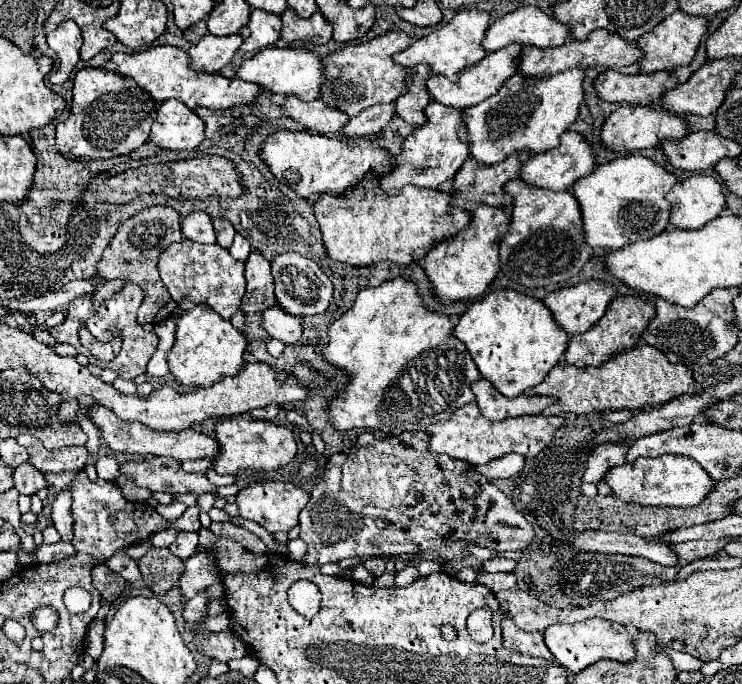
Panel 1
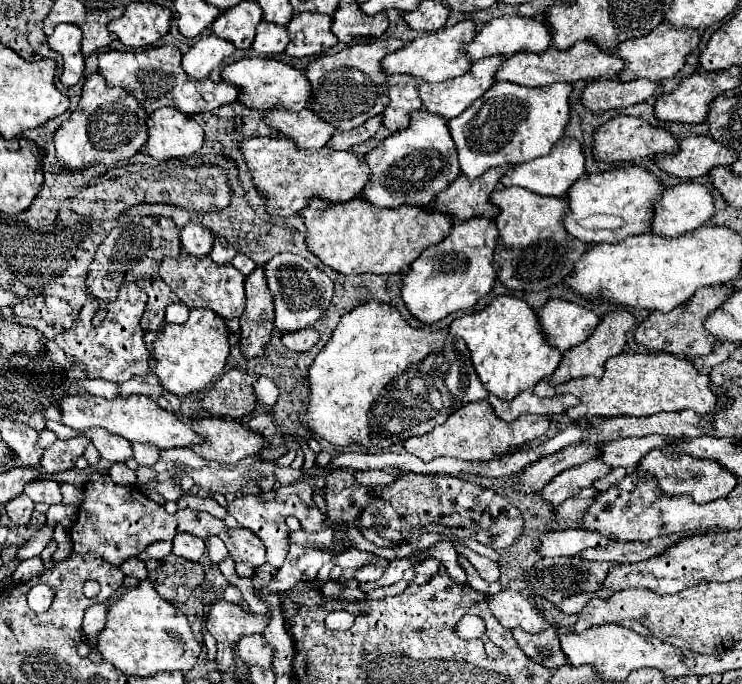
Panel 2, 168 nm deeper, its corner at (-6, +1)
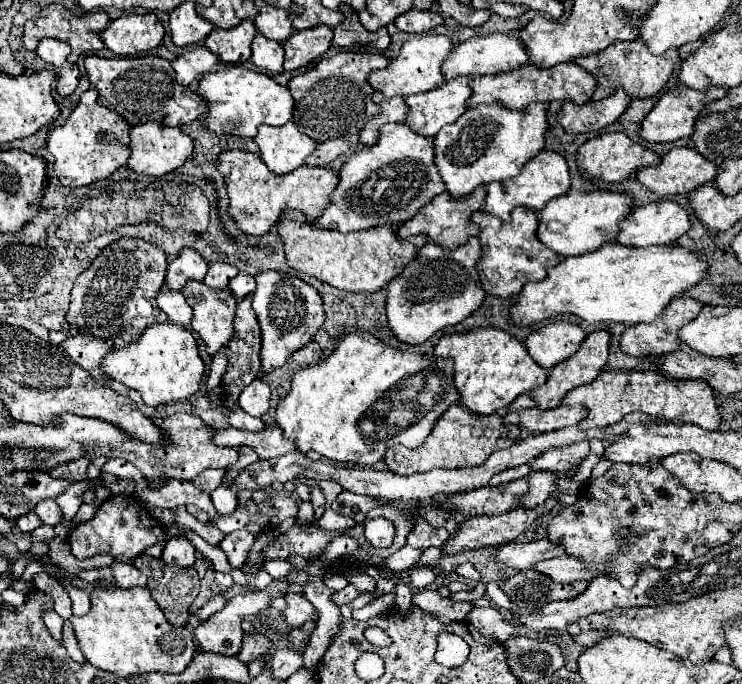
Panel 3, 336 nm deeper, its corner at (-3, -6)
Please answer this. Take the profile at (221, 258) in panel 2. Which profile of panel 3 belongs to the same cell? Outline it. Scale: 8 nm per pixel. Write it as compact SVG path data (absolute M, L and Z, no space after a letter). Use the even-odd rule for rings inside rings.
M211 263L209 271L205 275L205 285L209 285L211 289L227 289L227 283L239 273L239 269L235 265L229 263Z

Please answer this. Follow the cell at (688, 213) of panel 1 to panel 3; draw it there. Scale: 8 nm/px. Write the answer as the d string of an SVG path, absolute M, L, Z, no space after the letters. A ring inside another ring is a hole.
M661 199L637 207L619 227L619 243L627 247L651 247L675 243L691 229L691 219L677 201Z

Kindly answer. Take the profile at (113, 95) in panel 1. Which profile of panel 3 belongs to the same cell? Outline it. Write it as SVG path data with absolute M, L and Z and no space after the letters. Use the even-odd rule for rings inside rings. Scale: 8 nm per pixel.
M91 87L81 95L79 105L73 109L65 125L49 131L47 149L55 157L55 175L63 185L81 187L91 181L107 179L119 167L127 165L127 131L131 125L115 111L99 105L97 91Z

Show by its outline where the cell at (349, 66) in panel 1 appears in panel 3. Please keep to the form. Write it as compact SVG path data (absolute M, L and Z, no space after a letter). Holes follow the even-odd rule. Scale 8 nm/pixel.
M341 51L331 59L323 59L319 61L315 67L311 67L309 71L295 75L289 81L289 91L295 99L295 113L293 113L293 121L297 123L299 131L307 133L309 137L317 139L319 143L327 141L327 139L337 139L343 135L355 135L361 131L361 127L375 117L375 111L379 111L379 107L375 107L373 103L373 87L369 87L369 73L375 69L383 69L389 65L389 59L381 53L355 53L355 51Z

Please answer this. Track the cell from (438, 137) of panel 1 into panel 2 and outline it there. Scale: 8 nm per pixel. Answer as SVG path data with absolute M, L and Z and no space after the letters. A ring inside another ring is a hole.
M426 110L410 112L408 126L384 138L380 146L364 154L364 160L370 168L370 180L362 190L362 198L376 208L398 208L404 204L426 208L432 198L460 174L454 140L450 138L446 120Z

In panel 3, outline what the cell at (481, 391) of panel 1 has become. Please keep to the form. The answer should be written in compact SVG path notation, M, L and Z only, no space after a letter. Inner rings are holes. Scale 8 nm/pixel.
M559 405L559 407L547 409L547 411L541 411L537 407L531 407L531 409L509 411L503 417L503 423L527 427L531 431L555 431L555 429L577 425L585 417L587 417L587 409L585 407Z

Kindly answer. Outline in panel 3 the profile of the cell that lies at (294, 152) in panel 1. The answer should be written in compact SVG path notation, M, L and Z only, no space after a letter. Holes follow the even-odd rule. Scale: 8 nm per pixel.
M225 151L219 155L219 171L227 181L227 191L231 199L231 215L237 221L237 227L247 235L263 235L269 233L271 227L279 221L279 215L287 209L299 209L307 215L309 221L319 219L327 203L331 203L331 195L335 191L335 183L339 183L339 173L331 167L309 167L301 165L287 175L271 175L269 167L259 159L259 155L249 151Z

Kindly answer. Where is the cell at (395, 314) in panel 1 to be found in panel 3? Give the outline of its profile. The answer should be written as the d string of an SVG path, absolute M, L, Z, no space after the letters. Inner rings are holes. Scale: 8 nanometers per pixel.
M353 331L341 337L335 351L319 365L303 367L291 381L289 395L279 403L275 419L283 429L285 437L295 439L301 453L317 451L319 455L341 461L373 465L383 459L387 447L405 445L417 447L431 433L433 423L447 411L447 407L461 403L459 391L455 391L451 359L427 357L421 353L399 351L367 331Z

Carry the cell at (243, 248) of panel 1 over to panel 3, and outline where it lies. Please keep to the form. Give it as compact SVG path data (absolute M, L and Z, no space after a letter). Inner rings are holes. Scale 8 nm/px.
M237 273L235 279L231 279L229 289L235 293L237 299L243 299L245 295L249 295L249 293L255 291L255 279L249 273Z

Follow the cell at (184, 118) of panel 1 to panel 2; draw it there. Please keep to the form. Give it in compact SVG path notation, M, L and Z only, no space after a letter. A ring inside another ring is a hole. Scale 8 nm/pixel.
M158 108L146 120L148 140L146 152L156 160L192 156L202 148L204 130L194 118L178 112L178 108Z

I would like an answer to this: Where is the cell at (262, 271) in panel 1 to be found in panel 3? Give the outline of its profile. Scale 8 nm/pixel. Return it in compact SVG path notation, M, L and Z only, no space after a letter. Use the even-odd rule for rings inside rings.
M247 295L247 299L241 299L241 303L237 303L237 309L235 309L235 333L233 333L233 339L229 341L229 351L227 351L229 365L227 365L227 371L225 371L223 381L221 381L223 391L227 395L225 405L229 409L235 409L237 407L237 397L241 395L241 391L253 379L259 377L259 371L261 371L259 351L261 351L261 327L259 327L255 311L251 307L251 295Z

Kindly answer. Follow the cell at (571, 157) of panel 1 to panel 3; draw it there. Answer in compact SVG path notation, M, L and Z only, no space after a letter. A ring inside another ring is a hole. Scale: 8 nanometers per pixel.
M541 151L537 157L533 157L523 171L517 177L511 177L501 183L489 183L487 185L487 197L483 209L499 219L509 219L509 213L513 207L529 207L533 211L541 211L551 199L561 197L571 187L571 175L569 167L563 155L555 151Z

